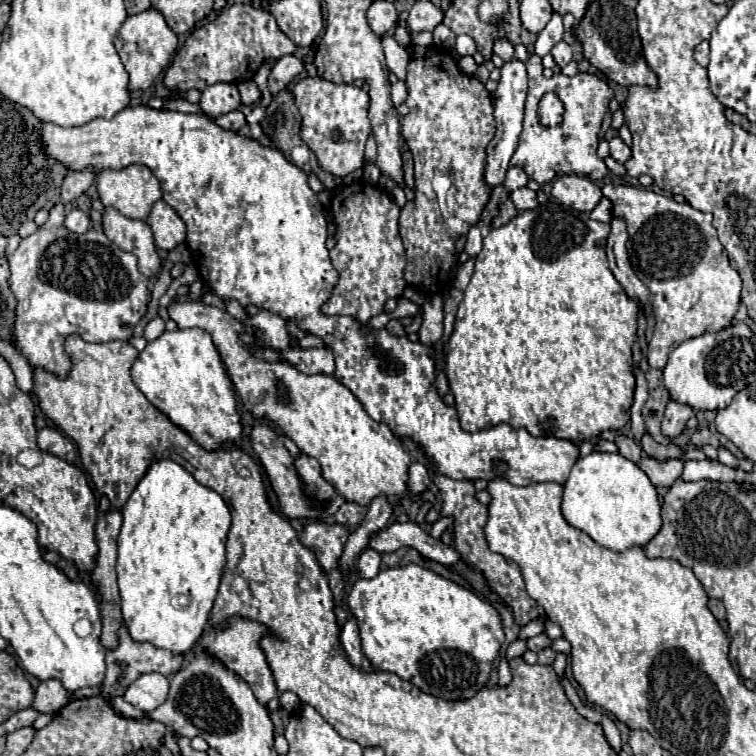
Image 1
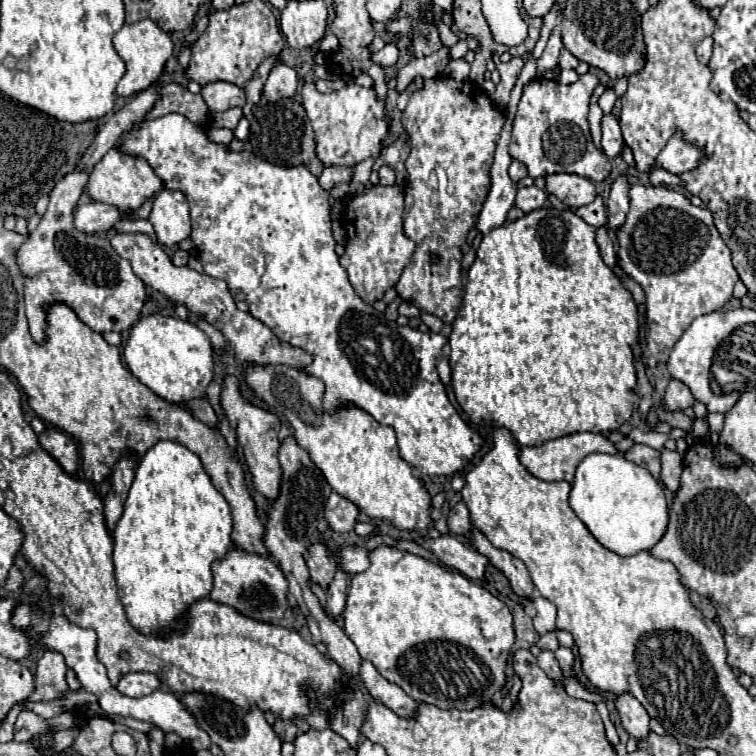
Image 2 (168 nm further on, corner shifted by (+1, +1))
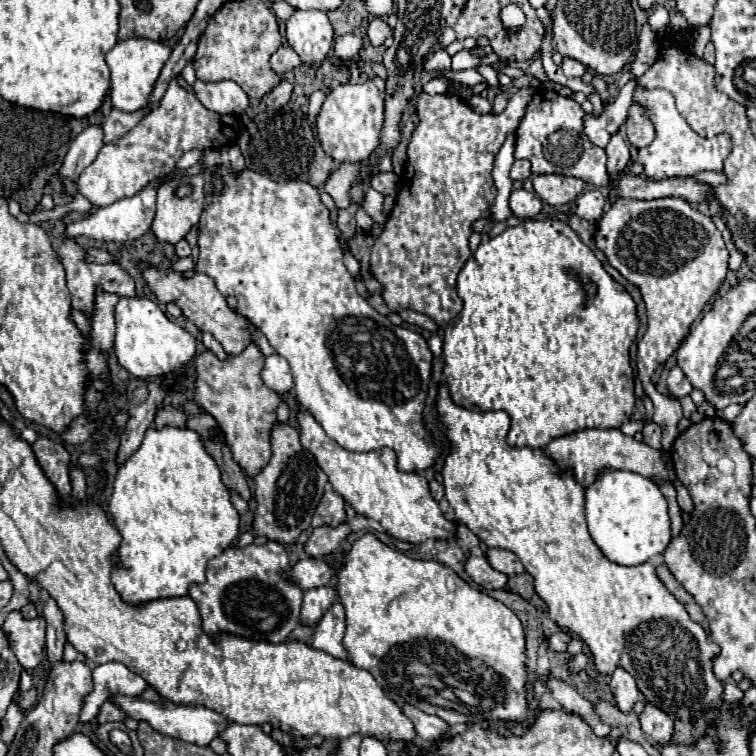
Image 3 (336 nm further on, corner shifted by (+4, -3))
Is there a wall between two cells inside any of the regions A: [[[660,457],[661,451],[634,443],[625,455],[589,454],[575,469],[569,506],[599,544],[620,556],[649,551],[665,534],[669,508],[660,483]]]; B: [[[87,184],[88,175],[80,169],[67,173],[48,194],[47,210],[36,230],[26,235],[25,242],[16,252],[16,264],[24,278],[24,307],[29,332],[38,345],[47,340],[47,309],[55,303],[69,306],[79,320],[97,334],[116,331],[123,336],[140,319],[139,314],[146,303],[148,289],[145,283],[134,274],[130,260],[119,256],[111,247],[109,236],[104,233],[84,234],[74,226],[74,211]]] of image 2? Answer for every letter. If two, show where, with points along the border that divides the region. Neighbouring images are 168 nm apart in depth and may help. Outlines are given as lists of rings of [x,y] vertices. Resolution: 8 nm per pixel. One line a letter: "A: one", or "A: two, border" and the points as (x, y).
A: two, border (623, 456), (630, 461), (642, 465), (659, 481)
B: one

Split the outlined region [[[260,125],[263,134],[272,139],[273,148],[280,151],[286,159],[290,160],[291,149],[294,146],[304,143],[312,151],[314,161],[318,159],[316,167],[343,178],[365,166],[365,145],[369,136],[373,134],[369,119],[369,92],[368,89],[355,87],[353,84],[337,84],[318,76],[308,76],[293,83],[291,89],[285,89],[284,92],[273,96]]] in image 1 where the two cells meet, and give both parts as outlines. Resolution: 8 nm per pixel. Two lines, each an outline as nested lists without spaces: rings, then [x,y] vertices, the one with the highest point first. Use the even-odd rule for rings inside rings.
[[[308,76],[293,83],[291,92],[302,115],[300,137],[312,151],[314,161],[318,159],[316,167],[343,178],[365,166],[365,145],[373,134],[368,89]]]
[[[285,89],[284,92],[273,96],[260,125],[263,134],[272,139],[273,148],[290,160],[291,149],[303,143],[300,137],[302,115],[295,105],[291,89]]]

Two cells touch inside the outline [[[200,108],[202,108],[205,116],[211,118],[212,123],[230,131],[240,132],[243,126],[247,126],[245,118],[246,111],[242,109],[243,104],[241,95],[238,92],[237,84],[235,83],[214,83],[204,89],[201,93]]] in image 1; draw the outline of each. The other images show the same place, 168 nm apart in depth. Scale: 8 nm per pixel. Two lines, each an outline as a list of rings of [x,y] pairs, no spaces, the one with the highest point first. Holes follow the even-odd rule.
[[[214,83],[206,87],[201,95],[200,108],[209,118],[219,117],[243,107],[241,95],[235,83]]]
[[[235,109],[219,117],[211,117],[211,121],[218,125],[218,127],[222,127],[222,129],[240,132],[243,126],[247,126],[245,115],[246,111],[244,109]]]

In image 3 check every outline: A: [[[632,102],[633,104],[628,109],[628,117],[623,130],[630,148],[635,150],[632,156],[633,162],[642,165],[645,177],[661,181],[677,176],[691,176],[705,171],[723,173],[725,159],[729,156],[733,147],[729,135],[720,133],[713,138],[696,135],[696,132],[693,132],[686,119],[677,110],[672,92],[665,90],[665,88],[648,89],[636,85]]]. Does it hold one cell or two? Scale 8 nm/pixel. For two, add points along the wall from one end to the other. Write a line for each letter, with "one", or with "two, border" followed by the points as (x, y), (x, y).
A: two, border (633, 103), (637, 103), (643, 109), (654, 131), (651, 141), (635, 150)

